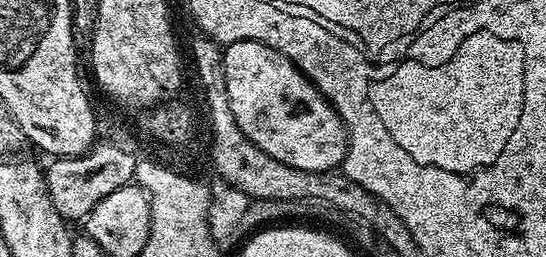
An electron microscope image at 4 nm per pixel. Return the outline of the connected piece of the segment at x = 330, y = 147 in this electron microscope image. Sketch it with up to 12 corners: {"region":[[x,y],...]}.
{"region":[[276,47],[223,48],[242,133],[307,171],[339,168],[348,129]]}

